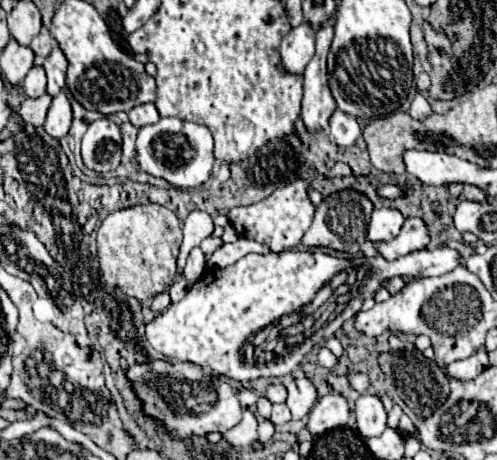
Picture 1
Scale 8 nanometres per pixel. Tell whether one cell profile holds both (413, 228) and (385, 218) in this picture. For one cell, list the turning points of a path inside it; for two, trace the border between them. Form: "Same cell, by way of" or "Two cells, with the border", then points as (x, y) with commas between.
Two cells, with the border (376, 243), (394, 240), (399, 235), (399, 232), (401, 231), (401, 228), (403, 227), (403, 224), (405, 223), (406, 219)

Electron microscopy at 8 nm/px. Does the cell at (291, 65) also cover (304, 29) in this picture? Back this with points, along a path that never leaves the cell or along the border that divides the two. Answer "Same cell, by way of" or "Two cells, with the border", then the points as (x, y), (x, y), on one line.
Same cell, by way of (300, 47)

